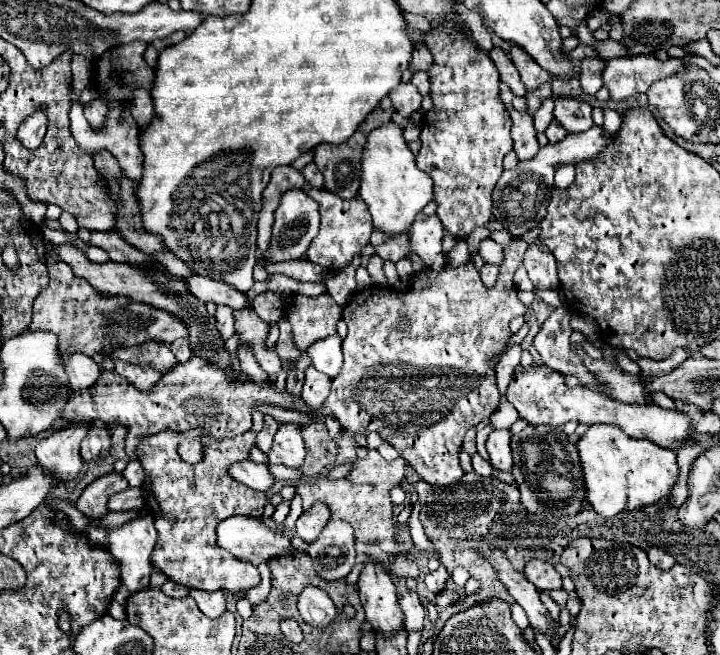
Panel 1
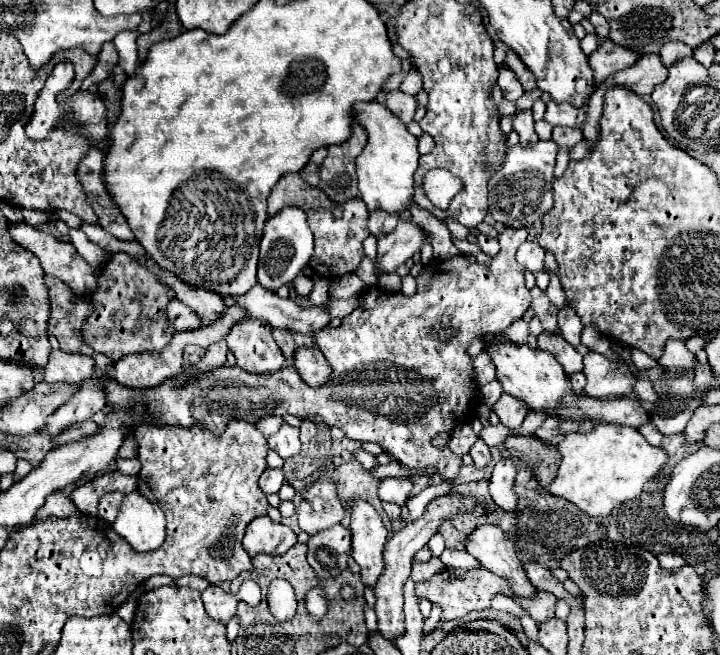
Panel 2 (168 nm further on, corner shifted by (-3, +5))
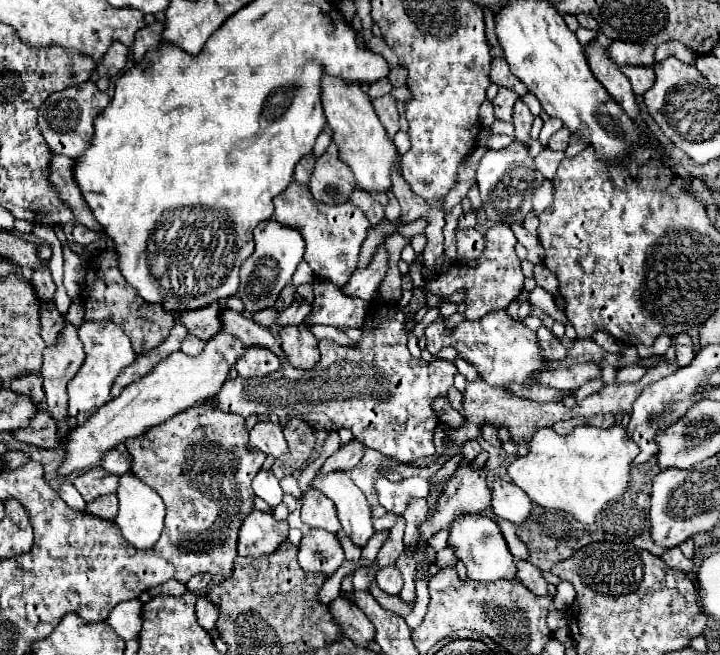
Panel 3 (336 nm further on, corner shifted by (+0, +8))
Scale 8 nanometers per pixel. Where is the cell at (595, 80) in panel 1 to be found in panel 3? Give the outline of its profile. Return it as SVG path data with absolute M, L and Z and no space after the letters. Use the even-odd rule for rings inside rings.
M613 41L607 49L607 55L617 65L653 65L653 45L633 45L625 41Z

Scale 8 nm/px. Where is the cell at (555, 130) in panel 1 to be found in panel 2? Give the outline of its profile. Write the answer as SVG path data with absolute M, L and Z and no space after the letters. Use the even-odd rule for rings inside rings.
M554 128L552 140L562 148L572 148L582 140L582 132L580 128Z

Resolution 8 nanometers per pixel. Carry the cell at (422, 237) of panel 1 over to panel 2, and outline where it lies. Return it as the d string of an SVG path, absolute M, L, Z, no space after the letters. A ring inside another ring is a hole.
M400 218L394 232L378 238L378 254L374 258L376 274L380 272L396 272L400 264L404 264L416 250L424 244L424 230L414 224L410 218Z

